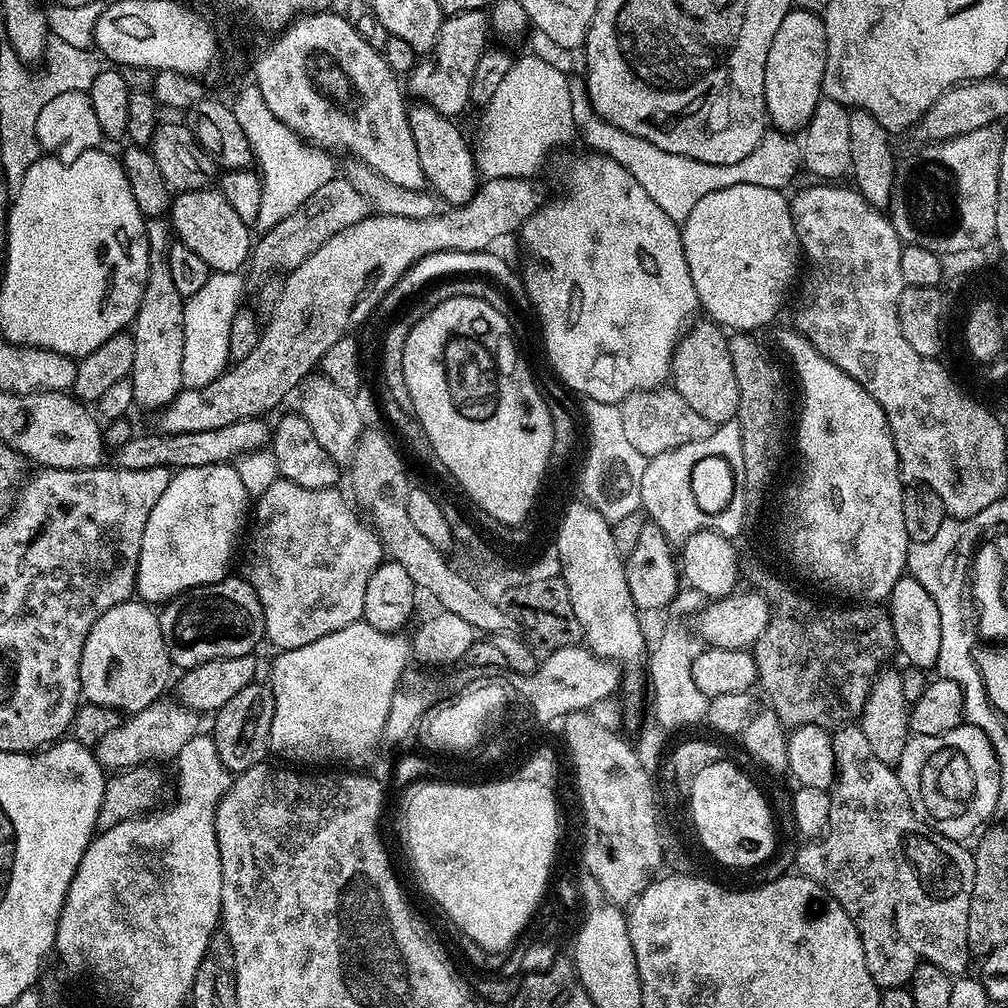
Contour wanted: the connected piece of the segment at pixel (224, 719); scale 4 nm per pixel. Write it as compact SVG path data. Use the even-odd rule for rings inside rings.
M254 682L246 686L246 690L238 690L226 706L219 708L214 714L216 720L210 729L210 735L214 746L218 746L218 758L233 774L239 774L250 770L256 764L265 763L270 749L268 739L270 738L270 722L274 718L274 698L272 689L267 683Z

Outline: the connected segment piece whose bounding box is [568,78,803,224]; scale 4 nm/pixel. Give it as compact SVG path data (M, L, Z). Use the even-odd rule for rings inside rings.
M569 79L570 106L574 114L574 126L578 136L584 139L584 148L599 152L601 156L614 158L620 165L641 183L642 188L653 198L654 202L665 211L666 215L676 223L682 224L689 217L691 210L699 199L715 190L726 189L732 185L765 186L767 189L785 189L790 180L800 170L803 156L801 143L791 135L779 130L768 130L758 146L746 154L739 162L714 164L704 160L686 158L685 155L674 155L670 151L661 150L652 142L638 139L628 131L606 122L594 110L588 97L588 85L583 79Z

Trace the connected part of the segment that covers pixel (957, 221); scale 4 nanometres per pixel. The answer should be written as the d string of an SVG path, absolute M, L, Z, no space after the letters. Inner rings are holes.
M935 150L924 152L920 160L899 169L896 187L892 189L891 222L904 244L937 248L944 240L952 240L964 228L964 203L960 192L960 176Z

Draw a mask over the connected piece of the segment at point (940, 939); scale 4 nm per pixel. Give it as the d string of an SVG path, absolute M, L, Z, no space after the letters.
M859 723L843 725L835 729L832 737L832 749L836 754L836 782L830 789L832 801L830 802L830 818L828 829L815 842L808 842L805 848L797 847L796 861L794 868L797 873L810 878L815 884L820 884L828 891L828 895L834 897L841 906L850 914L855 922L859 937L862 938L863 954L866 956L867 970L874 982L882 990L885 988L899 988L907 985L912 978L917 966L921 963L928 963L938 966L944 972L952 976L963 975L969 968L970 954L972 955L969 940L969 910L972 895L974 894L974 874L976 873L976 857L971 851L964 849L965 845L959 840L951 840L935 832L929 824L920 819L920 815L912 808L910 798L906 790L902 790L902 782L896 774L893 765L882 762L878 754L874 754L870 741L866 734L862 734Z

